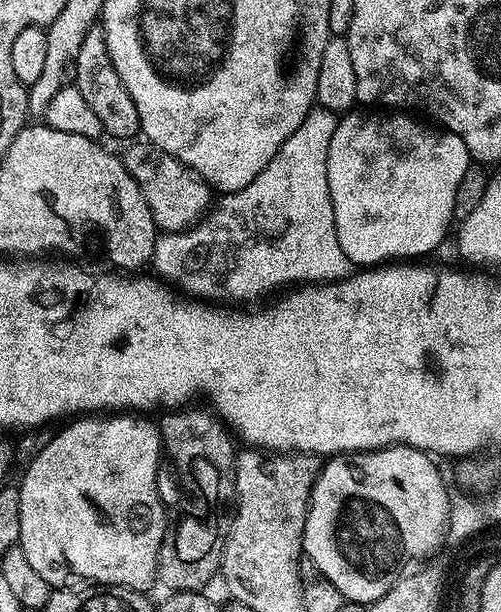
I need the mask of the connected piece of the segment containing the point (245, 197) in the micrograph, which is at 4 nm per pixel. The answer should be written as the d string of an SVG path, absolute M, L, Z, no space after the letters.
M313 109L302 125L298 125L298 129L286 137L282 149L274 153L270 165L266 165L266 169L258 173L250 185L225 194L221 198L224 200L221 203L219 200L195 227L161 234L150 260L150 267L157 271L155 274L177 292L185 291L180 293L192 295L188 297L193 300L219 301L224 305L248 305L244 303L252 303L259 295L268 295L279 287L288 289L293 285L323 285L351 276L354 265L346 253L342 253L342 245L338 245L328 180L330 139L334 137L337 122L333 112Z

